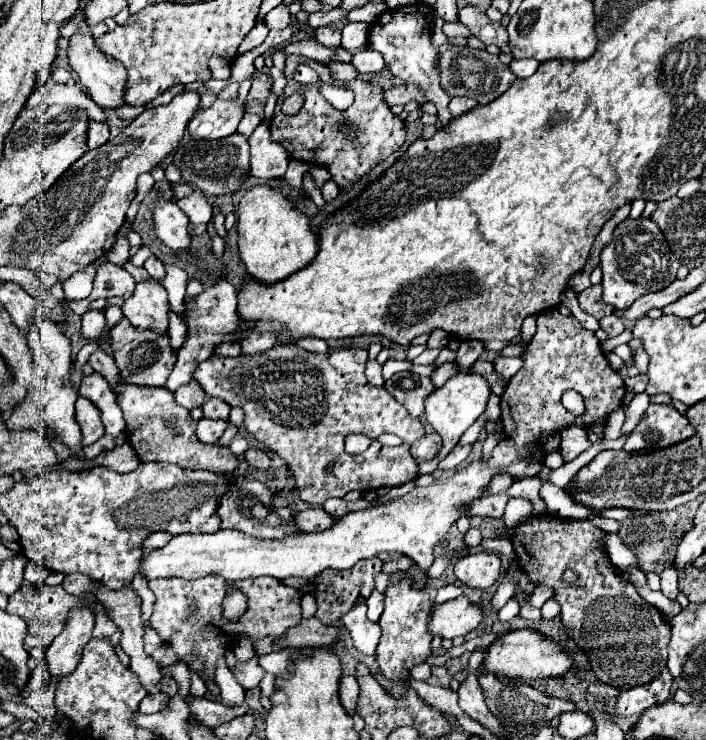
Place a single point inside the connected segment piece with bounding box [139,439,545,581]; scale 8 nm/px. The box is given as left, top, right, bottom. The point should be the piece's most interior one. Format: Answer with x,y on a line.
413,524

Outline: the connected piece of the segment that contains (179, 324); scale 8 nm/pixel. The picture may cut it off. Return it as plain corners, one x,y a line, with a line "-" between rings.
169,311
169,331
167,333
171,337
171,347
179,349
183,345
183,339
185,339
185,323
173,311

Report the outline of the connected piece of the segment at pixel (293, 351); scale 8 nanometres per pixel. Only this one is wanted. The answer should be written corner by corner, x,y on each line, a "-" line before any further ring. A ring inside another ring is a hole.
279,345
279,347
273,347
261,355
255,355
255,357
235,357
235,359
225,359
225,357
219,357
219,355
211,355
207,361
199,363
199,367
195,369
195,381
199,381
199,385
203,387
203,391
209,395
209,397
219,397
223,399
225,403
233,405
233,407
241,407
245,411
245,429
261,443
265,443
271,451
275,451
285,463
287,463
287,469
293,473
295,477
295,483
297,483
297,491
299,491
299,497
311,505
323,505
329,497
343,497
345,493
357,489
357,491
369,491
369,489
381,489
381,487
397,487
397,485
403,485
407,481
413,481
415,475
417,475
417,461
411,457
411,443
419,437
425,435
425,429
423,429
423,423
417,421
417,419
411,419
409,413
403,409
403,405
399,401
395,401
383,387
373,387
367,377
365,377
365,365
367,365
367,349
341,349
341,351
329,351
325,355
321,353
311,353
311,351
305,351
297,345
-
351,433
361,433
365,437
371,439
371,445
367,447
365,453
359,453
359,455
351,455
345,451
345,437
351,435
-
381,433
393,433
397,437
401,437
401,445
399,447
385,447
377,441
377,437

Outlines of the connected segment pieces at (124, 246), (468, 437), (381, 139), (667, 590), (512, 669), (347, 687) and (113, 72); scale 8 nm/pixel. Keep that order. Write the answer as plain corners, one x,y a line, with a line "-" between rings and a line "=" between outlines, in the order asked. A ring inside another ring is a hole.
127,219
125,225
119,229
117,237
115,237
115,245
113,249
107,253
107,259
115,265
123,265
129,259
129,241
127,241
127,229
131,229
133,223
=
482,413
480,417
475,421
475,423
465,431
465,433
461,436
458,445
465,446
474,444
479,437
479,434
484,428
487,422
487,417
485,413
=
287,55
285,79
287,79
285,93
277,99
275,115
273,115
271,125
269,125
271,127
271,137
285,147
285,151
289,153
291,159
325,165
331,173
331,179
339,187
349,189
363,173
367,173
371,167
375,167
387,155
397,151
401,147
401,143
405,141
403,121
389,111
387,103
383,101
383,89
379,85
363,81
359,77
349,81
349,83
333,81
331,75
329,75
327,65
317,63
317,61
313,61
309,57
303,57
303,55
-
297,63
311,65
319,73
321,81
325,81
325,83
349,87
355,93
353,105
347,111
339,111
329,101
325,101
325,97
319,93
319,89
315,85
307,85
307,87
297,85
297,81
293,79
293,71
295,71
-
293,93
301,93
305,97
305,103
303,103
303,107
297,115
285,115
281,111
283,99
293,95
=
667,565
661,573
661,593
669,599
675,599
677,595
677,569
673,565
=
523,629
523,631
509,631
507,635
493,641
485,653
479,671
491,671
495,675
503,675
509,679
533,681
533,679
559,677
567,669
571,669
571,663
573,663
571,657
563,649
559,649
553,641
549,641
547,637
543,637
533,629
=
341,677
339,679
339,701
347,711
353,711
357,705
357,695
359,695
359,685
355,677
=
83,9
71,21
79,27
77,33
69,39
69,49
67,49
67,59
69,59
71,69
79,75
79,81
89,89
89,95
93,97
93,101
99,107
111,107
111,109
119,107
123,103
121,95
123,95
123,85
125,85
125,79
127,79
125,67
117,59
99,51
99,47
95,45
93,35
91,35
91,27
87,25

